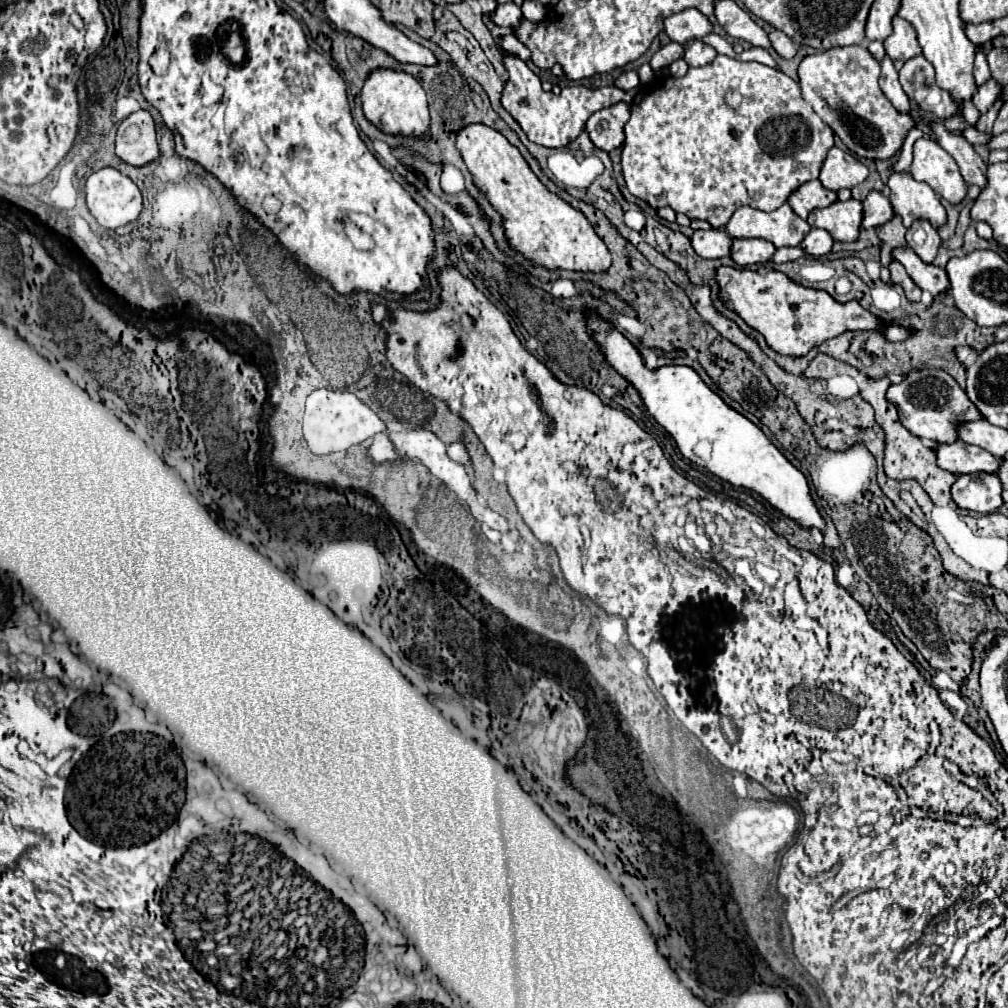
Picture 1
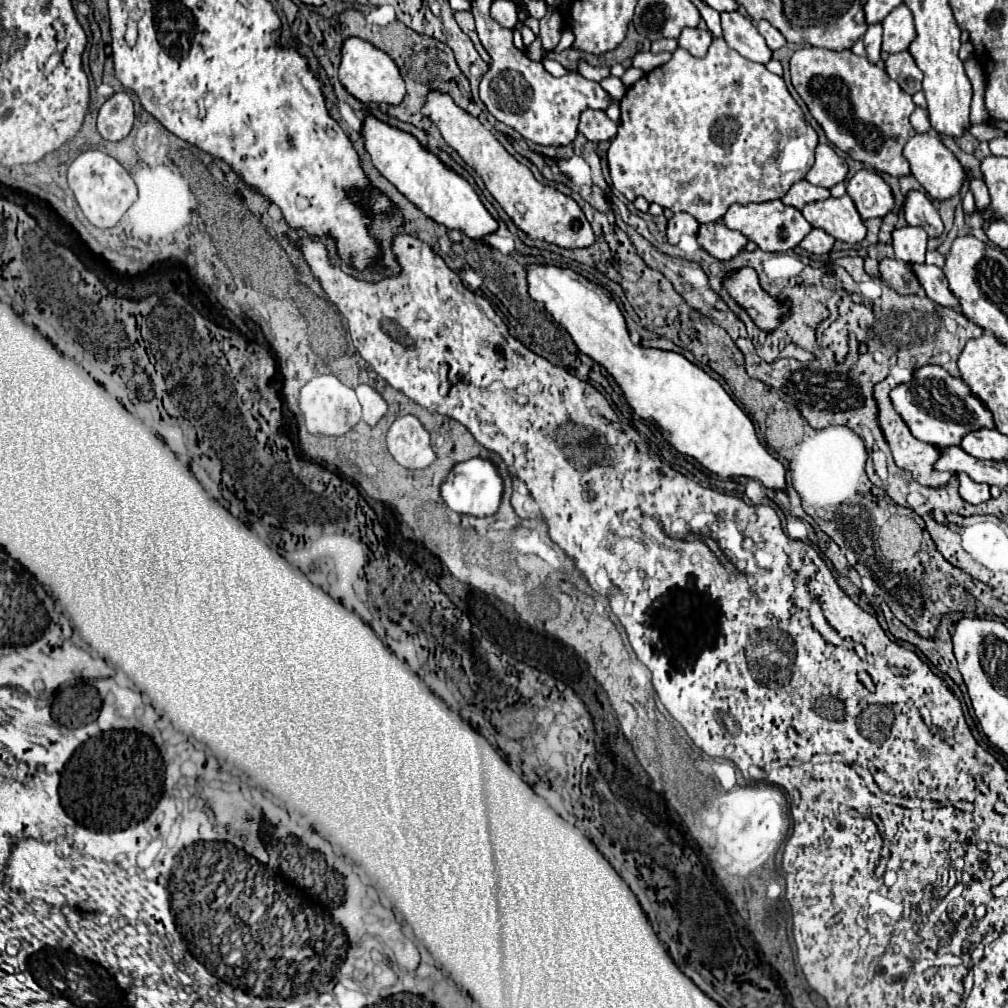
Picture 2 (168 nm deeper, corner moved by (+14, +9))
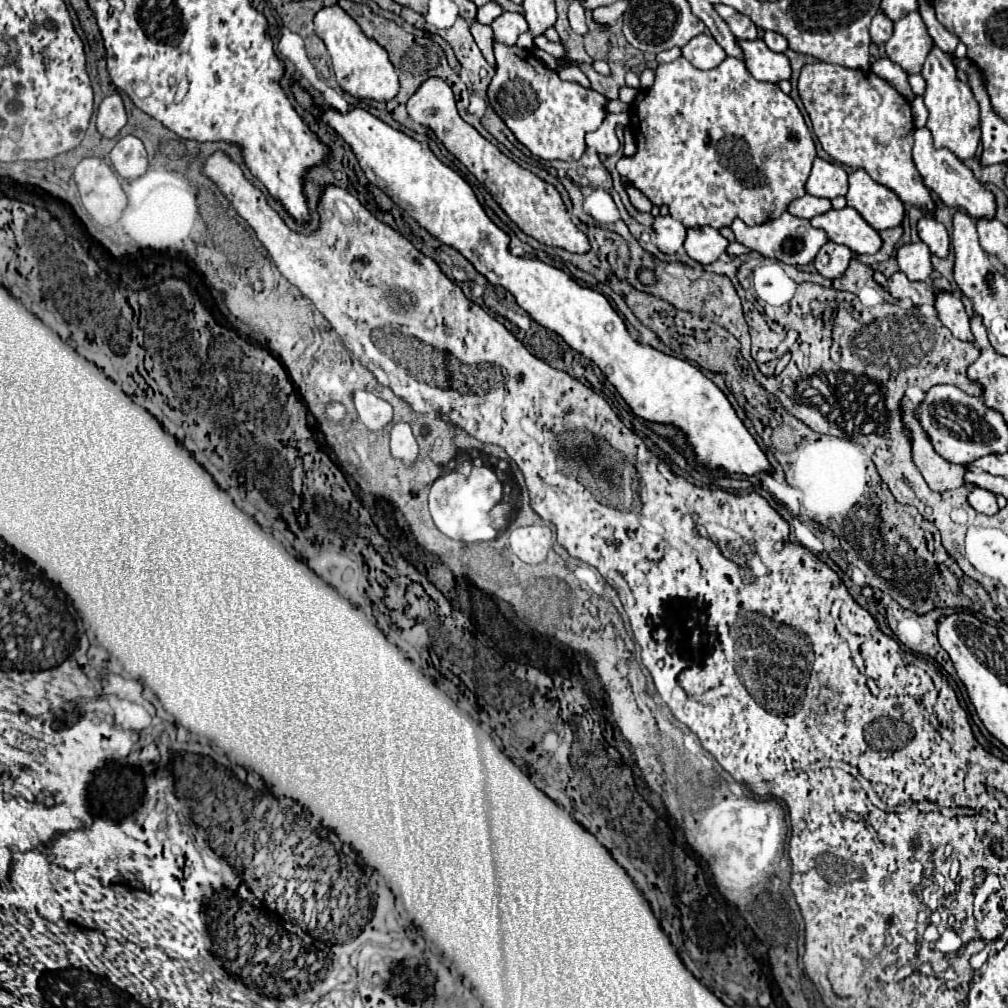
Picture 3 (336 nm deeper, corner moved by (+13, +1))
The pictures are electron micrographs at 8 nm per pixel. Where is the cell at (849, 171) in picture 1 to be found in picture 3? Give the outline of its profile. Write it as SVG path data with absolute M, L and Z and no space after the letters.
M816 157L812 173L806 181L806 193L814 197L834 199L838 195L846 195L846 191L848 191L848 175L842 169L842 165Z

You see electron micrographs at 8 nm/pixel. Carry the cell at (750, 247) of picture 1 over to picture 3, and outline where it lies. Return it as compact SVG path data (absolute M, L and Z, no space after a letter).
M694 227L686 231L684 251L690 259L698 261L700 265L710 265L720 259L726 251L728 241L712 227Z

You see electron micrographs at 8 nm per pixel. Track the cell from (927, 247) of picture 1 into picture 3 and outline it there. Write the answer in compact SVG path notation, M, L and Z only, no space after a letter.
M910 243L898 249L898 267L910 281L926 281L932 273L930 251L924 243Z

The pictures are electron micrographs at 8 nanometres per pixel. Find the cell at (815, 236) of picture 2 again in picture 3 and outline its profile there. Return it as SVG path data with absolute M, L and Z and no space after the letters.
M828 241L816 255L814 259L814 267L818 269L818 273L826 279L838 279L846 273L848 263L852 259L852 251L846 245L838 245Z

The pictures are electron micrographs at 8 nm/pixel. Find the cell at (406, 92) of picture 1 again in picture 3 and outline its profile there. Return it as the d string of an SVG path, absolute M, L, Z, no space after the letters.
M340 5L322 7L314 15L314 31L324 41L332 59L336 81L346 93L358 99L376 101L390 101L398 95L398 73L390 63L388 53L376 41L368 39L358 27L358 23Z

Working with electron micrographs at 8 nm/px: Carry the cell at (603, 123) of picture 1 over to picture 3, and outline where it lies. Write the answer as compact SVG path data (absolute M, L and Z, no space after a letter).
M616 113L616 115L606 115L606 121L594 131L586 135L588 147L596 149L600 155L614 155L620 149L620 141L616 137L616 125L628 121L628 113Z

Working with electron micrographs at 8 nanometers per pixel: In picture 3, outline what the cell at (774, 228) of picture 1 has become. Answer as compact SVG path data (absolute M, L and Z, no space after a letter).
M784 211L778 219L772 219L764 225L756 225L756 227L750 227L744 221L736 219L732 223L732 231L736 235L736 241L742 243L744 247L758 251L764 257L788 263L788 265L808 265L808 263L812 263L816 253L820 251L820 247L824 243L828 243L826 233L822 233L820 229L814 229L808 219L798 219L798 217L790 215L788 211Z

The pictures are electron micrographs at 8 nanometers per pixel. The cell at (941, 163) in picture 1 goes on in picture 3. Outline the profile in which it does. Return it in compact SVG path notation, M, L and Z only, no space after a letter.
M920 127L914 131L914 153L912 153L914 165L920 171L924 185L934 191L940 201L948 207L958 207L970 213L970 217L974 217L976 221L986 217L986 219L994 219L996 217L996 199L994 195L984 187L984 183L980 183L974 173L958 159L954 157L954 153L950 153L948 149L936 149L934 141L932 141L932 133L928 127Z

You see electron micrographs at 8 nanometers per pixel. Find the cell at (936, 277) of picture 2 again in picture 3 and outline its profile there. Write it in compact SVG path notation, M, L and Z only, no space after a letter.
M936 293L936 311L942 325L946 325L956 339L972 343L970 317L966 315L958 293Z

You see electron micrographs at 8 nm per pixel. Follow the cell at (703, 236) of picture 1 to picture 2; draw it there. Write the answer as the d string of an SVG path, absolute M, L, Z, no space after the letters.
M675 213L669 219L669 225L667 225L667 239L669 239L671 245L677 245L681 235L695 237L697 229L699 229L699 223L697 223L697 219L693 215L689 215L689 213Z

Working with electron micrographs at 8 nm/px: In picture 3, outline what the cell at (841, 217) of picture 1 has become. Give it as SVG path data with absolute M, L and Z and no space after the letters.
M844 207L840 211L830 209L828 213L814 217L812 227L822 229L830 241L846 245L858 255L876 253L882 247L880 233L870 227L852 207Z

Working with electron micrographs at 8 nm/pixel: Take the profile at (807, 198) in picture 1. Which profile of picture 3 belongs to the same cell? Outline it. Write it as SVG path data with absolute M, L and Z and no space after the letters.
M804 195L796 201L790 203L788 207L788 213L792 213L794 217L800 217L800 219L812 219L816 215L822 215L826 211L830 211L832 205L830 205L830 199L820 199L820 197L814 197L814 195Z

